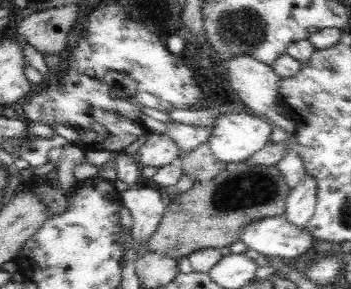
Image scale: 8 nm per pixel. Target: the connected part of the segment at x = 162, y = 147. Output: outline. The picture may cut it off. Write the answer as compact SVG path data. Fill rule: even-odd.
M149 132L135 157L141 166L160 168L174 163L177 155L179 155L179 148L171 137L158 132Z

